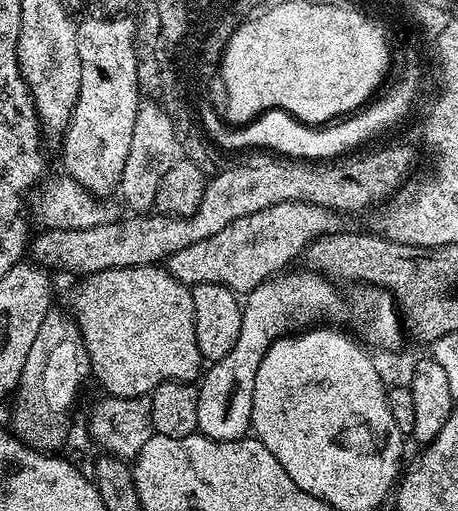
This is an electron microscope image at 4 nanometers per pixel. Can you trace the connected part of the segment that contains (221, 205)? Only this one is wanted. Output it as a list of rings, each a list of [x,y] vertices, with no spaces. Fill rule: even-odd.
[[[385,148],[382,152],[373,152],[362,160],[357,160],[349,168],[346,176],[340,176],[329,168],[310,166],[297,158],[278,158],[273,154],[257,154],[250,164],[237,164],[234,168],[225,168],[217,177],[210,179],[205,185],[205,193],[190,216],[171,216],[168,214],[133,214],[110,224],[91,226],[90,229],[53,229],[42,231],[42,236],[34,235],[31,240],[32,259],[42,265],[53,268],[82,268],[82,273],[102,272],[108,268],[134,268],[140,264],[156,264],[168,261],[179,250],[191,246],[195,242],[203,242],[223,230],[231,222],[241,216],[253,214],[263,208],[282,204],[287,200],[296,200],[307,204],[318,204],[338,214],[357,212],[368,206],[372,200],[381,200],[393,191],[397,183],[405,176],[413,156],[405,148]]]

